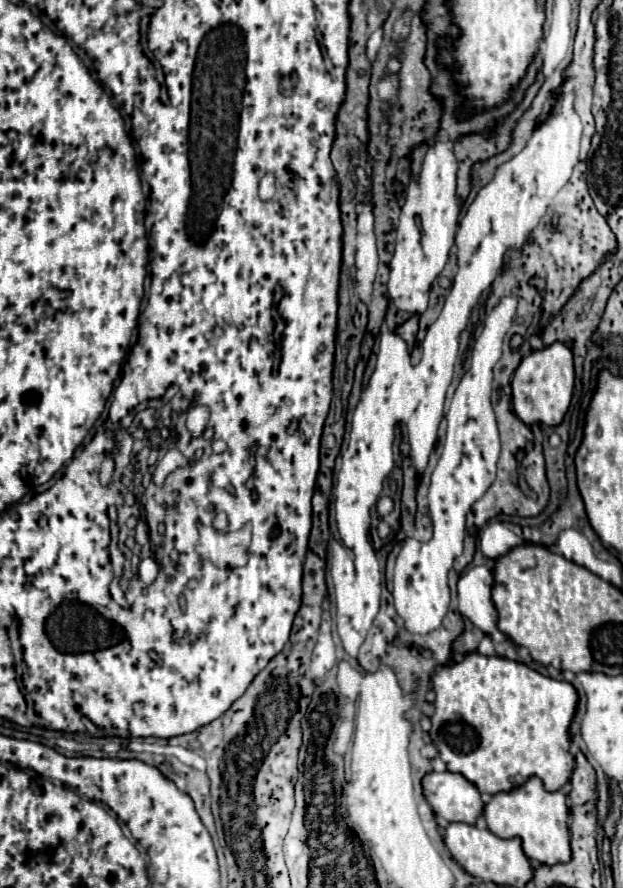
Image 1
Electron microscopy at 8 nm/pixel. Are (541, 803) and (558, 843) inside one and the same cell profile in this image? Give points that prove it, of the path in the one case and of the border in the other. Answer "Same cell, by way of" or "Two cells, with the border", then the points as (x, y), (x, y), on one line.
Same cell, by way of (551, 823)

